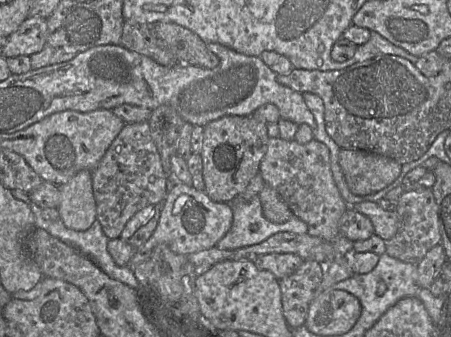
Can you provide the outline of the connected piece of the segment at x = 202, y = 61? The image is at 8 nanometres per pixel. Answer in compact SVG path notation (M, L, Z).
M158 22L151 25L151 29L155 37L174 55L178 64L189 64L207 69L213 69L219 65L219 58L212 53L207 48L206 43L191 30L171 22Z

